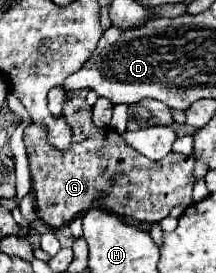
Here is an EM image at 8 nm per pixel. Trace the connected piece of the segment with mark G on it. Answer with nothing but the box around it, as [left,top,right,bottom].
[24,97,192,227]

